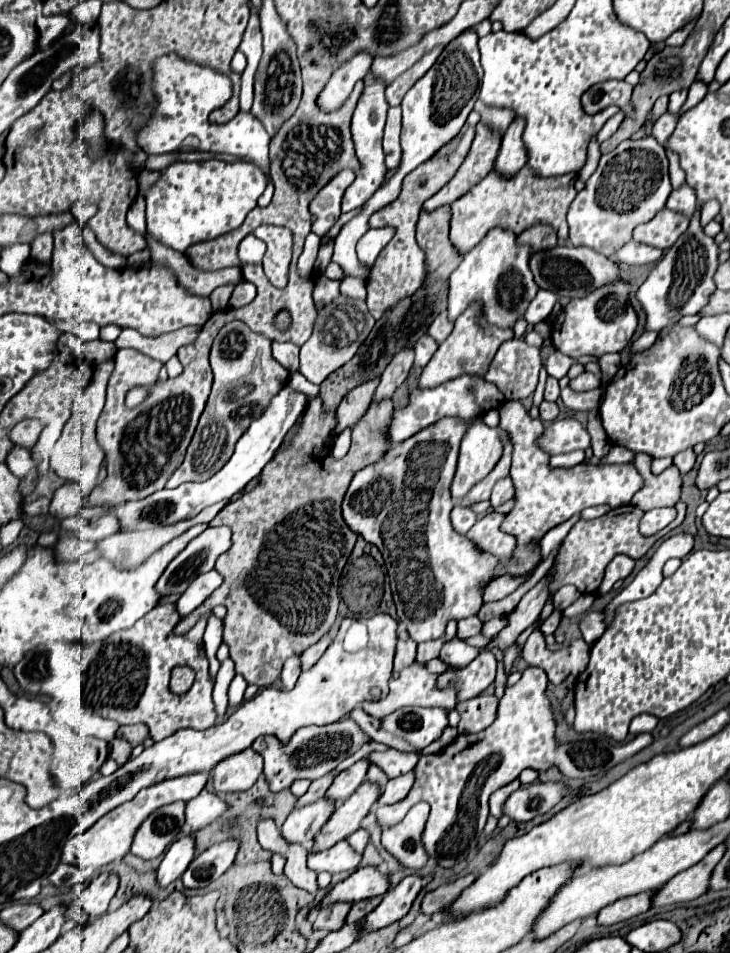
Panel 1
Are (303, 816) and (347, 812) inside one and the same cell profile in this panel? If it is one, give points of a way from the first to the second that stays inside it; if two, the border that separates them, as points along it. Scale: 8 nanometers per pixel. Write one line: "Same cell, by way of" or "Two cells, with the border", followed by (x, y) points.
Two cells, with the border (310, 851), (313, 847), (314, 837), (320, 833), (322, 827), (330, 820), (330, 817), (332, 817), (337, 809), (337, 804)

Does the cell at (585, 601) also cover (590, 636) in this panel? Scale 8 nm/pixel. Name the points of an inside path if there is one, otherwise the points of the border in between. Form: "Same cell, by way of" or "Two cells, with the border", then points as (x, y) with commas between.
Two cells, with the border (576, 619), (583, 616), (589, 610), (592, 609)

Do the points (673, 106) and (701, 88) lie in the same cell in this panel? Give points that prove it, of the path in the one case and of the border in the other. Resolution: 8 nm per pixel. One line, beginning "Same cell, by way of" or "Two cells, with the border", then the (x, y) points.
Two cells, with the border (677, 115), (679, 113), (679, 110), (682, 108), (682, 106), (687, 100), (688, 90)

